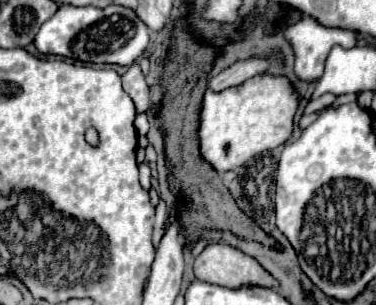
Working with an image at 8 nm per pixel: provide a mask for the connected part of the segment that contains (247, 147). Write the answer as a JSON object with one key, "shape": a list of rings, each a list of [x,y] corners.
{"shape":[[[259,74],[227,92],[205,92],[199,112],[199,150],[217,172],[243,166],[253,156],[281,146],[293,130],[297,94],[283,76]]]}

